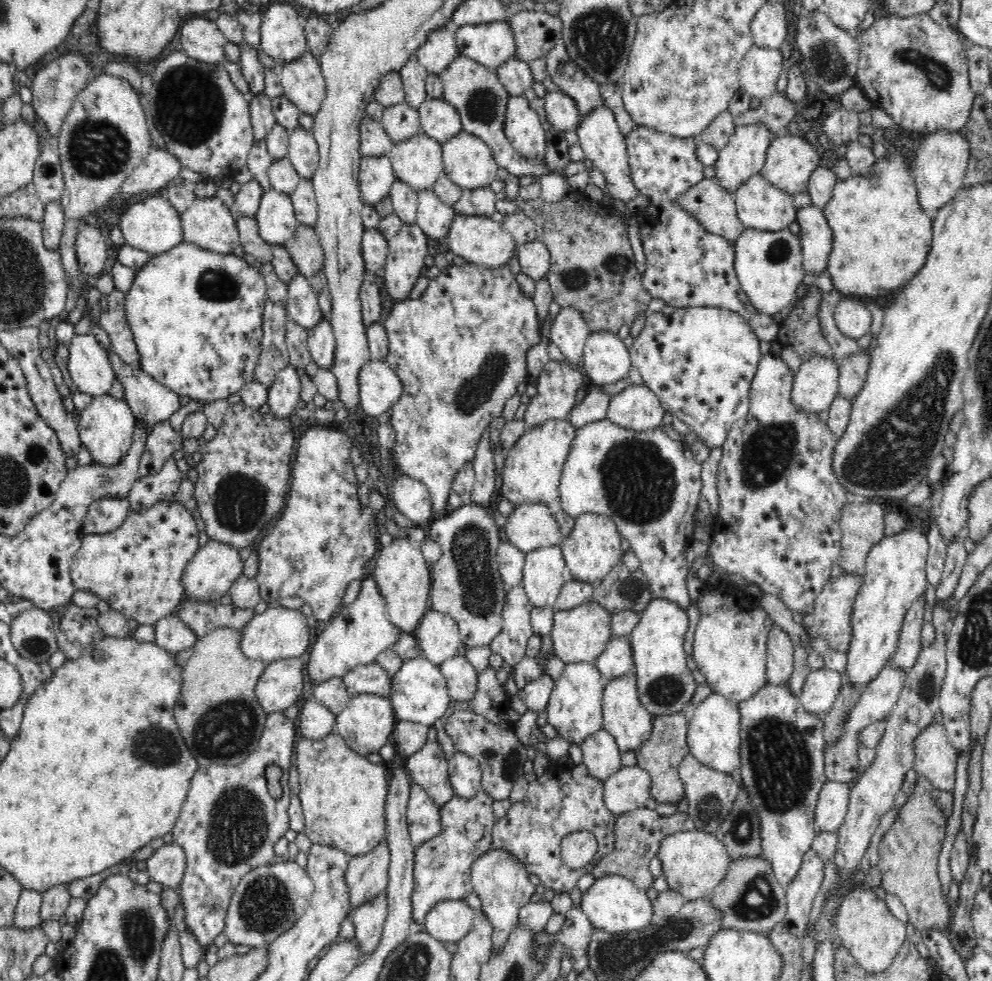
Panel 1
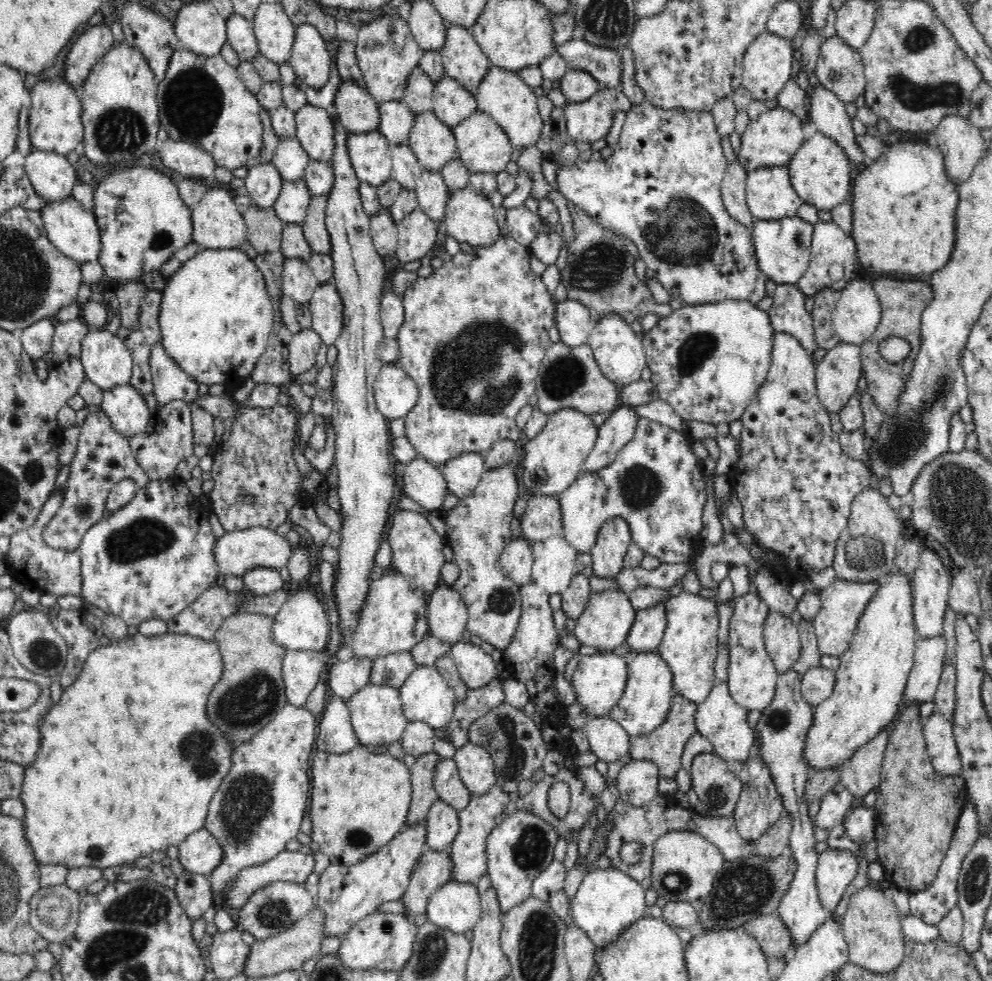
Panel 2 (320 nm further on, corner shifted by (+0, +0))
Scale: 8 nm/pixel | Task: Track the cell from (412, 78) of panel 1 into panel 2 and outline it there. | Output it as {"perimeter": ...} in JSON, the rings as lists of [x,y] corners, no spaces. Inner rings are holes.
{"perimeter":[[[416,66],[407,79],[403,102],[415,115],[433,110],[433,93],[436,83],[432,81],[420,66]]]}

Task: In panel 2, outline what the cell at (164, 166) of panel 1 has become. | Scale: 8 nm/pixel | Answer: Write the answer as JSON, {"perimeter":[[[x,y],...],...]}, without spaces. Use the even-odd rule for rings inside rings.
{"perimeter":[[[170,138],[159,142],[158,150],[162,164],[171,172],[195,180],[214,177],[217,168],[214,157],[194,143],[175,141]],[[162,144],[162,146],[160,146]]]}

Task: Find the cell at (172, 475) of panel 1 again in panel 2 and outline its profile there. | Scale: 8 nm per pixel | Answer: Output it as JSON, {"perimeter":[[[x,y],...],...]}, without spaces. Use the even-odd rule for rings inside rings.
{"perimeter":[[[105,413],[88,414],[78,437],[77,450],[71,462],[71,471],[62,492],[62,502],[56,516],[44,526],[43,540],[55,550],[77,551],[84,534],[103,520],[106,514],[108,492],[113,485],[124,479],[134,479],[143,489],[151,480],[144,473],[129,445],[129,438],[116,432]]]}

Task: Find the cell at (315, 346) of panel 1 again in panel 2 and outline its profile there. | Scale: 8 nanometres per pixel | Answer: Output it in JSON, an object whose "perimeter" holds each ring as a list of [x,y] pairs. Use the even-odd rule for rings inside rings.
{"perimeter":[[[332,280],[319,284],[308,302],[311,327],[328,347],[336,342],[344,326],[344,305]]]}

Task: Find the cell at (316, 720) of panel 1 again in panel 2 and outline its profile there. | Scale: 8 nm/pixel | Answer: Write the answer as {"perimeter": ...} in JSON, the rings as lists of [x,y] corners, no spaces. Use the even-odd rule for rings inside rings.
{"perimeter":[[[329,696],[325,709],[318,717],[316,748],[329,753],[344,754],[360,745],[358,737],[352,728],[351,716],[347,703],[340,697]]]}

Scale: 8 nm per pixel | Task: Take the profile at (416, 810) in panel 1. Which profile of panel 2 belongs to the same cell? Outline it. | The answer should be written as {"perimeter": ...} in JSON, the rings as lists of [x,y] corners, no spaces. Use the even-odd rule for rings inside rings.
{"perimeter":[[[442,799],[436,800],[427,812],[426,849],[432,851],[448,850],[452,840],[460,830],[459,811]]]}

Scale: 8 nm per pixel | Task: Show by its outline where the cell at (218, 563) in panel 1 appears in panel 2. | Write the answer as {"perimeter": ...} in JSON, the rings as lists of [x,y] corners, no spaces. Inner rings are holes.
{"perimeter":[[[262,526],[233,531],[224,534],[215,545],[215,560],[218,565],[220,581],[228,576],[243,577],[248,570],[256,567],[270,567],[280,570],[287,566],[295,548],[284,536]]]}

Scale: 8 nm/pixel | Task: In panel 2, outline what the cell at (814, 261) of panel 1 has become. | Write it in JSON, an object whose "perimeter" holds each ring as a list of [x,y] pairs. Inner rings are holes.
{"perimeter":[[[819,220],[813,225],[809,267],[796,284],[805,297],[814,297],[819,290],[826,287],[841,290],[849,281],[856,278],[854,270],[856,270],[857,262],[854,239],[833,220],[829,222]]]}

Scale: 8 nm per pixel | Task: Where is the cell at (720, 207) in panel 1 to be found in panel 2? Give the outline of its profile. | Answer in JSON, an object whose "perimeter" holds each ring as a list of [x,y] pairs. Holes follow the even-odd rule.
{"perimeter":[[[736,161],[724,174],[720,188],[722,202],[728,214],[742,225],[751,226],[755,218],[746,203],[747,171]]]}

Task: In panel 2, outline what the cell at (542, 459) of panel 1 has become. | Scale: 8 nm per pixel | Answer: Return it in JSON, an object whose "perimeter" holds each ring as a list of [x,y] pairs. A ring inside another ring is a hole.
{"perimeter":[[[560,409],[549,415],[546,426],[526,443],[522,462],[522,482],[532,495],[558,496],[578,478],[596,438],[598,426],[591,415],[576,409]]]}

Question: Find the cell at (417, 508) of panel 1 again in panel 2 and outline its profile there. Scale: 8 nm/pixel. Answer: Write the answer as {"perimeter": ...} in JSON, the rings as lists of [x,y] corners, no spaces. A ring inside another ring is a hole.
{"perimeter":[[[418,455],[407,464],[402,478],[404,494],[423,506],[423,510],[437,513],[442,509],[443,498],[449,488],[438,466]]]}

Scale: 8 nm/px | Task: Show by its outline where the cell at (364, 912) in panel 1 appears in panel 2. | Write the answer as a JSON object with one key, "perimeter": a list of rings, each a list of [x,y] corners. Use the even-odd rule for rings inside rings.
{"perimeter":[[[425,850],[416,862],[408,888],[402,896],[408,917],[426,913],[426,904],[443,884],[452,881],[452,857],[448,850]]]}

